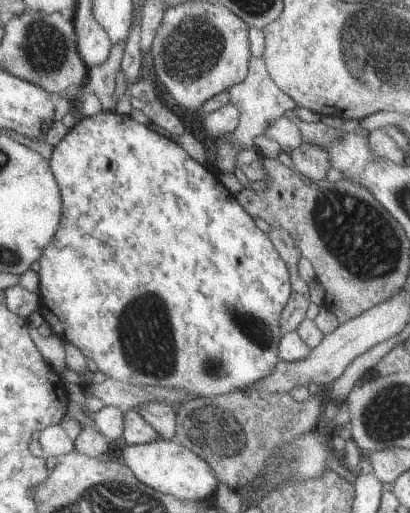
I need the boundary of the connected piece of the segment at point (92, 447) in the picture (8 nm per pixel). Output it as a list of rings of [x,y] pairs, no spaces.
[[[69,402],[68,413],[66,415],[77,420],[82,428],[77,440],[70,447],[73,447],[77,452],[89,458],[101,457],[100,454],[108,451],[110,442],[98,430],[96,421],[93,421],[87,415],[87,412],[84,412],[76,402]]]

